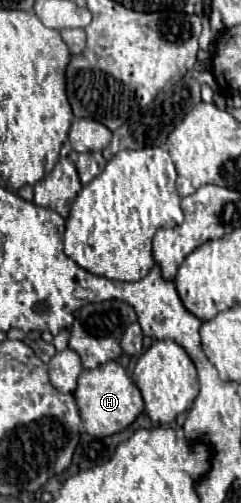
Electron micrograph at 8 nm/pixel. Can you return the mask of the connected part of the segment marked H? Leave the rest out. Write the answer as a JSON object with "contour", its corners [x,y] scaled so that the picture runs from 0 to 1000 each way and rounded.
{"contour":[[[448,718],[398,734],[349,734],[324,750],[307,793],[340,829],[340,845],[382,869],[440,869],[506,857],[598,817],[598,797],[573,769],[527,736],[481,718]]]}

